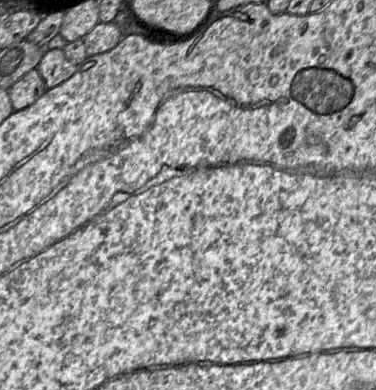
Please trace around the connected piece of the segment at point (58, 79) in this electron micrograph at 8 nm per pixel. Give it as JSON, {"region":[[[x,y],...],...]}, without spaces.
{"region":[[[52,49],[45,51],[36,69],[50,89],[68,80],[76,72],[77,65],[65,57],[63,49]]]}

